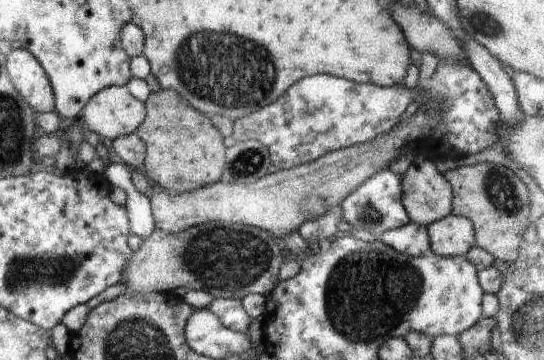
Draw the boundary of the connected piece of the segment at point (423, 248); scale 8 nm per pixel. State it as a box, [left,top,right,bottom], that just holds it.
[379,221,431,257]

